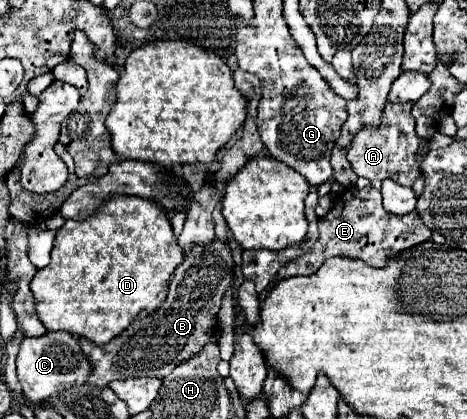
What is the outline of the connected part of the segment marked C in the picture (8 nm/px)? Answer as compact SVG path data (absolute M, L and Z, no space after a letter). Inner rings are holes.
M48 331L42 337L24 337L16 357L18 381L24 397L32 403L40 403L58 391L58 385L84 385L92 373L88 357L82 353L78 339L66 331Z

